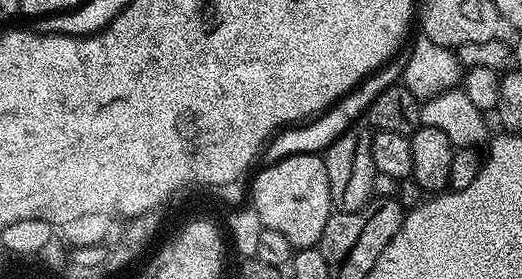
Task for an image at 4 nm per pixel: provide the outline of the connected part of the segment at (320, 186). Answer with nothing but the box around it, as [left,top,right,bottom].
[251,153,335,248]

